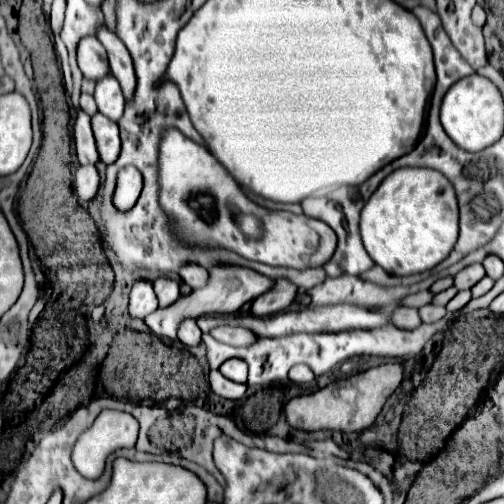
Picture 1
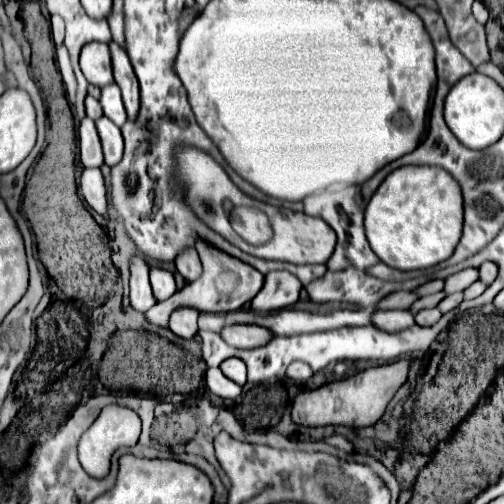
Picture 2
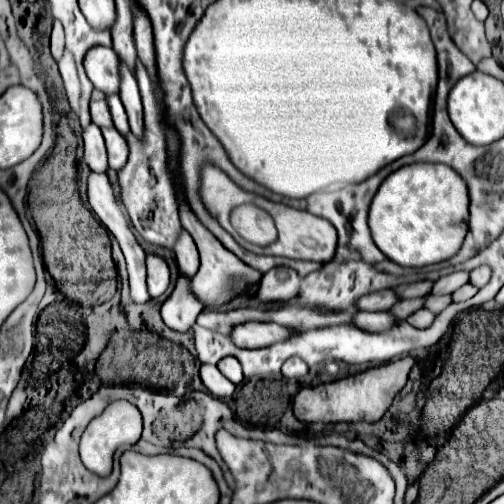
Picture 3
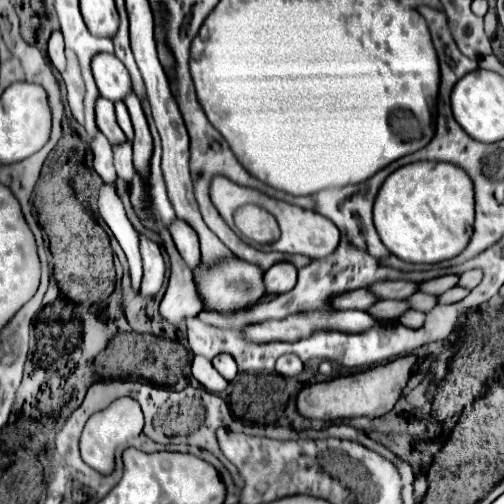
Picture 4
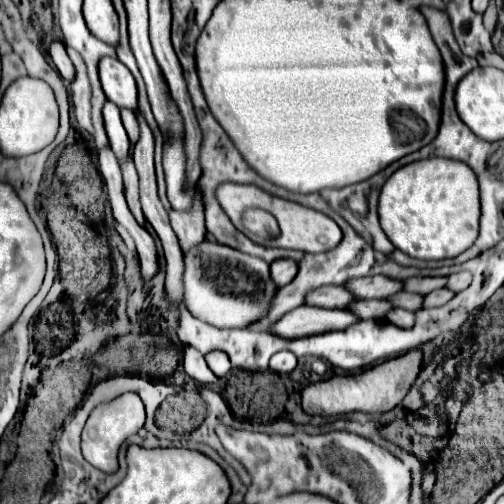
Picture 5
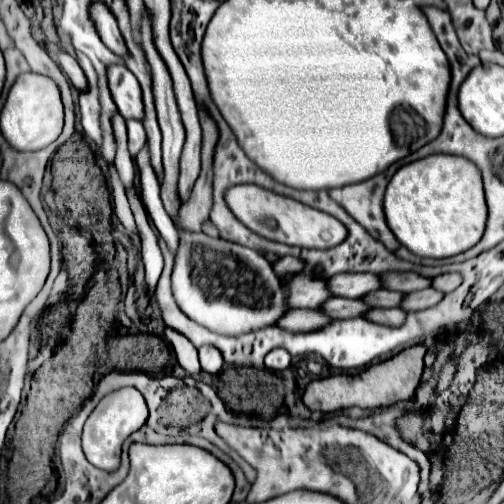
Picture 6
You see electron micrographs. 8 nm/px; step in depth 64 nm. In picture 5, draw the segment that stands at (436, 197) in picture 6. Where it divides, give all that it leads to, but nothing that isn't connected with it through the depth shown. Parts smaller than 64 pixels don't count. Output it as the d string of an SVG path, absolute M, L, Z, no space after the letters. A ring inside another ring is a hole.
M426 158L402 166L382 186L378 218L396 250L420 260L456 258L478 236L480 198L474 172L458 160Z

